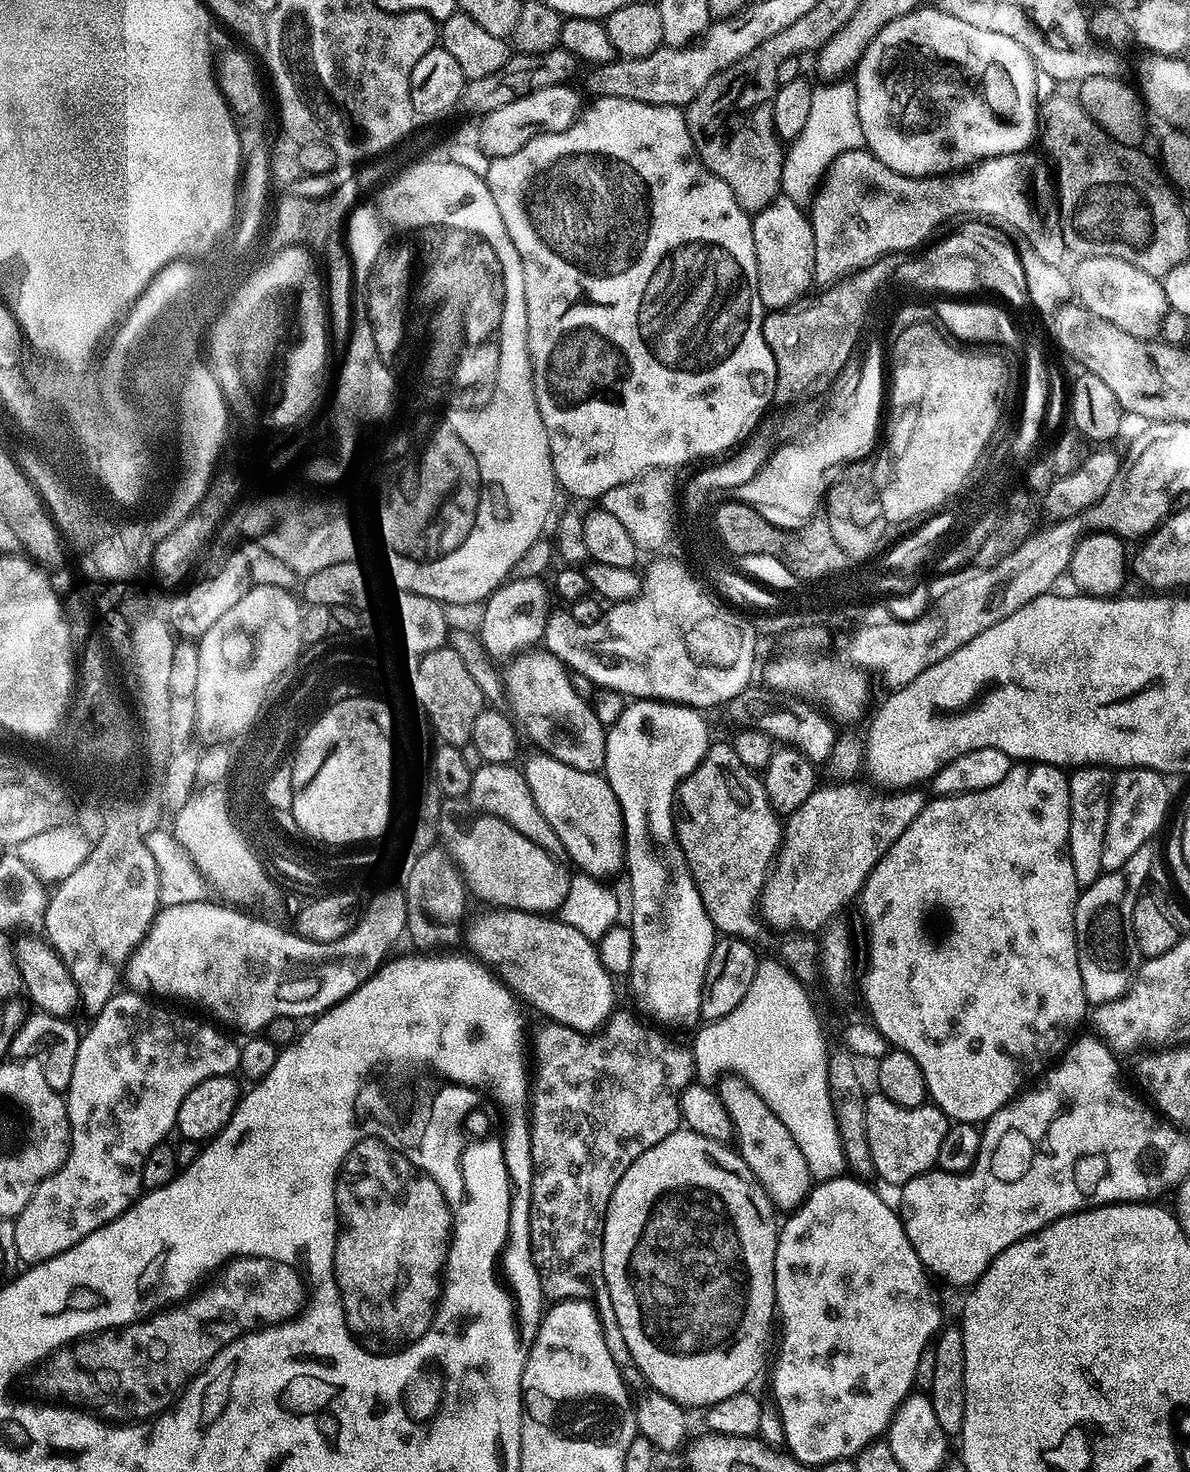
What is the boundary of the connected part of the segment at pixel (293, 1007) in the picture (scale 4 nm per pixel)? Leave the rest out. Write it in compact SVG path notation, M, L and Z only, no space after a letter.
M207 899L190 902L186 905L170 905L161 907L156 913L150 930L142 938L141 942L132 951L126 963L126 984L131 991L141 994L153 994L157 992L160 996L173 996L176 1000L189 1000L192 1004L197 1004L200 1008L205 1008L209 1012L213 1021L219 1022L221 1025L227 1026L229 1029L237 1028L240 1032L248 1032L244 1034L256 1034L259 1030L267 1029L270 1022L274 1022L274 1018L282 1018L283 1016L291 1016L293 1018L314 1018L314 1002L322 998L324 988L328 988L328 974L324 974L324 954L322 954L323 942L320 940L307 940L306 937L297 934L295 931L287 932L284 928L279 928L276 924L271 924L268 920L255 920L254 917L248 916L247 911L241 910L236 906L225 906L223 903L208 904Z

